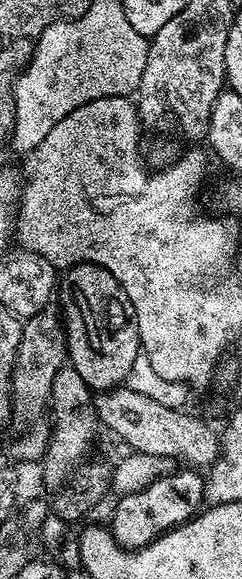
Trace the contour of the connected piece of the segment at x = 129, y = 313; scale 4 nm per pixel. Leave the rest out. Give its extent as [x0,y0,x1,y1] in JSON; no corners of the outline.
[59,262,141,390]

